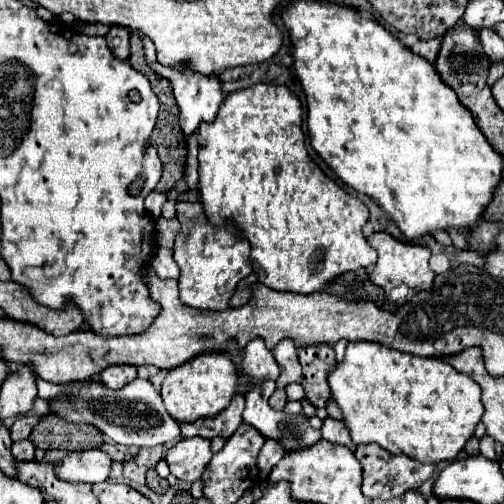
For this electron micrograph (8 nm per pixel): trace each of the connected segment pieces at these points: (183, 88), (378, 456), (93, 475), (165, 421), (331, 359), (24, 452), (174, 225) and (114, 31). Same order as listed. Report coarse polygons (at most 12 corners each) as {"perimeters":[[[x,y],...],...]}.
{"perimeters":[[[151,64],[173,84],[179,124],[191,136],[223,104],[219,76],[189,64]],[[361,444],[363,494],[391,500],[435,476],[381,446]],[[105,450],[71,452],[55,464],[61,480],[95,484],[109,478]],[[99,380],[51,408],[93,424],[115,444],[173,446],[181,438],[149,380],[119,390]],[[329,344],[299,346],[301,386],[313,406],[331,396],[327,372],[335,366]],[[31,440],[13,442],[15,460],[35,460]],[[179,218],[159,220],[159,246],[173,248],[181,232]],[[113,26],[107,44],[117,58],[129,56],[129,30]]]}

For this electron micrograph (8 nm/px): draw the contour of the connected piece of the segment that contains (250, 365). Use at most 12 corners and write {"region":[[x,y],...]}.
{"region":[[263,338],[245,346],[241,372],[253,380],[275,380],[279,366]]}

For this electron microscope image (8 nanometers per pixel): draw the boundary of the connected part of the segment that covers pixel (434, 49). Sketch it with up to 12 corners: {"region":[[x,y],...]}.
{"region":[[419,40],[413,54],[435,64],[441,40]]}

